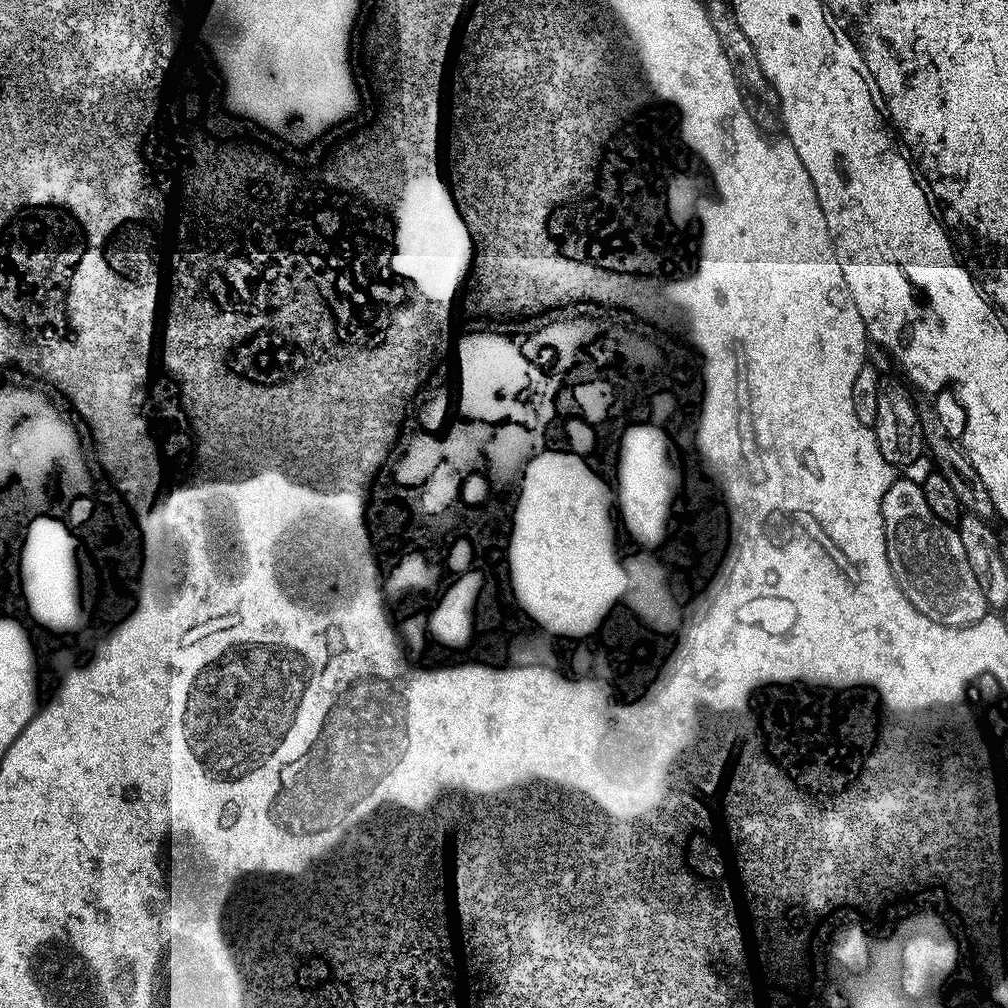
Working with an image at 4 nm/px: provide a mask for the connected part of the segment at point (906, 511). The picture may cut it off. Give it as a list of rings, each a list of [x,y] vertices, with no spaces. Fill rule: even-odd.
[[[898,478],[886,490],[880,509],[890,570],[915,608],[926,614],[926,618],[951,628],[966,628],[989,615],[982,586],[978,586],[978,578],[974,578],[974,570],[970,570],[970,562],[966,562],[962,538],[958,538],[953,525],[942,522],[942,518],[926,506],[921,485]]]

